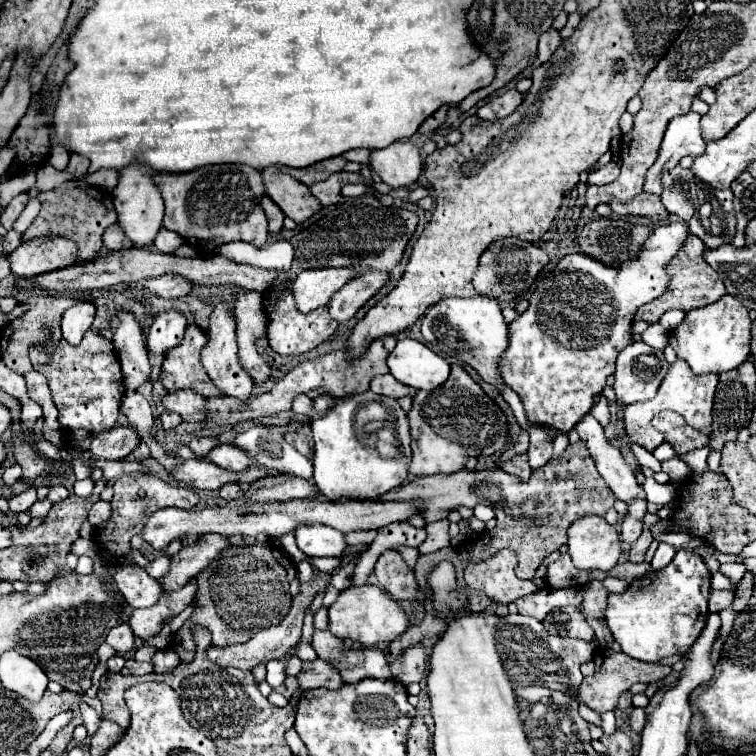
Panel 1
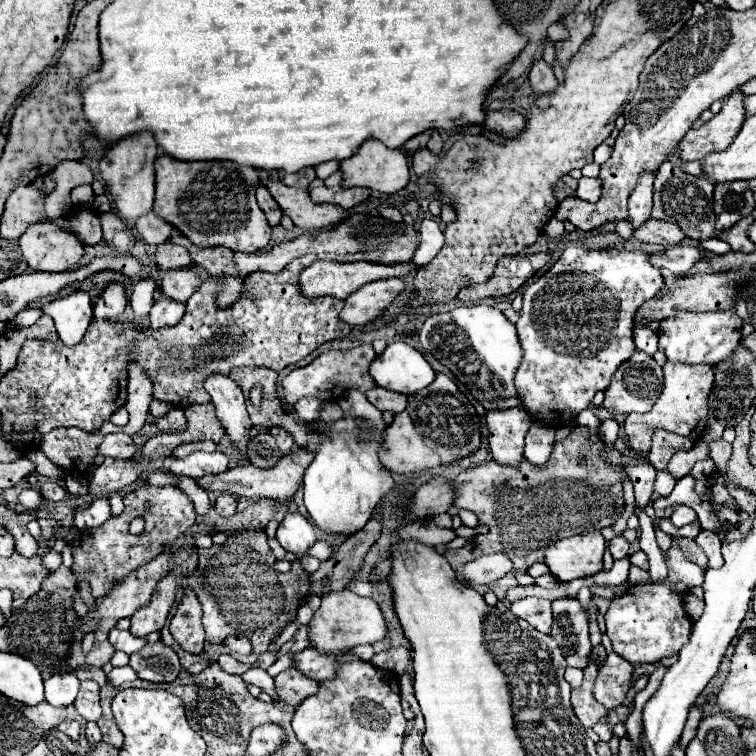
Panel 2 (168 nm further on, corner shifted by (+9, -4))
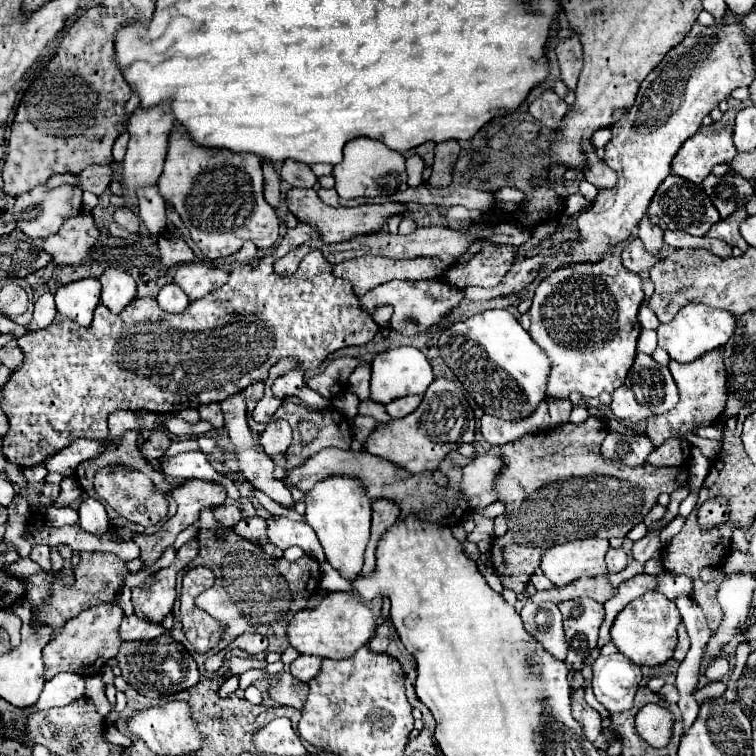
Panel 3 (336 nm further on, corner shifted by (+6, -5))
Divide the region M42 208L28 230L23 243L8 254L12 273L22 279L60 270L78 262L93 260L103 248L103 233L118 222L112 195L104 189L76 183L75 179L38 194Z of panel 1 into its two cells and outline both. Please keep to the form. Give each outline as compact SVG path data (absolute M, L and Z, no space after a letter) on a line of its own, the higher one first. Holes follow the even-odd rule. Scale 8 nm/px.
M75 179L46 192L41 191L38 198L42 208L28 230L23 233L24 241L47 235L68 237L78 247L78 261L82 263L99 255L104 246L103 233L111 224L118 222L112 195L104 189L76 183Z
M59 235L32 238L8 254L12 273L22 279L60 270L78 263L78 247L73 240Z

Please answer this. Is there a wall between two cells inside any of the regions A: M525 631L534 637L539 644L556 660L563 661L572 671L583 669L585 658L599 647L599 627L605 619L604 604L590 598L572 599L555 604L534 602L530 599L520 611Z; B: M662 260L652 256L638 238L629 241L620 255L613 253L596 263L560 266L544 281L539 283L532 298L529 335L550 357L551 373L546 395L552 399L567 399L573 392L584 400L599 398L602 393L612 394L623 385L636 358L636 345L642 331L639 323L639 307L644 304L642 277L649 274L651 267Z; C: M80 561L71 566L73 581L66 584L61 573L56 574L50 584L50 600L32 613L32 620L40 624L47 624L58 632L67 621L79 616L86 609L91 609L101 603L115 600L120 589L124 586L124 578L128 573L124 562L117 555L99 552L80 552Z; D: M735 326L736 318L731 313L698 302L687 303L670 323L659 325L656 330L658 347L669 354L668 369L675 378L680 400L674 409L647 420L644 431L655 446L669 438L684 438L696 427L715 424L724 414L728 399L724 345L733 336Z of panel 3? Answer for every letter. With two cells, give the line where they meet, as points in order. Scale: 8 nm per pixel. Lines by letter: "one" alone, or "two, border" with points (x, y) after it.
A: two, border (558, 604), (557, 608), (561, 616), (564, 639), (567, 645), (565, 661)
B: two, border (620, 255), (620, 261), (625, 268), (643, 275)
C: one
D: two, border (723, 346), (708, 350), (689, 362), (684, 363), (673, 359), (670, 360)

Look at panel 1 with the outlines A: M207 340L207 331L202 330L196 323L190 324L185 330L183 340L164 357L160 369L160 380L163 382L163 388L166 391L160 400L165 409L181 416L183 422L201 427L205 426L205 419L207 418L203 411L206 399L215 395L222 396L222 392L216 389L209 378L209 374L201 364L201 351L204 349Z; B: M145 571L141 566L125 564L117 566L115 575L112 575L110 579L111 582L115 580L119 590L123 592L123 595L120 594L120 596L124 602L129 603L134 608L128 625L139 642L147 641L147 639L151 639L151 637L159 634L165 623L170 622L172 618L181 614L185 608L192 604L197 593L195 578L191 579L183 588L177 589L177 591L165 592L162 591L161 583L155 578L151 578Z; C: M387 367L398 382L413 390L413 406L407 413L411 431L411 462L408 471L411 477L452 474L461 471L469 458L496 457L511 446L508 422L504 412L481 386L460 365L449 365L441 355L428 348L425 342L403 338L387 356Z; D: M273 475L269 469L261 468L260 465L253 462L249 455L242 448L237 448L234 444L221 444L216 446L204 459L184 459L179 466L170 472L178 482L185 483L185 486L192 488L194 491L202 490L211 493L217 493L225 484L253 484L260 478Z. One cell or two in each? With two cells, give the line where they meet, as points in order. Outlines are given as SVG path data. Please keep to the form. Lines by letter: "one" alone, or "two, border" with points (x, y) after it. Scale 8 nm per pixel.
A: two, border (165, 392), (191, 389), (205, 399)
B: two, border (163, 591), (155, 603), (147, 607), (134, 609)
C: two, border (450, 365), (448, 375), (443, 383), (432, 389), (416, 389), (413, 391)
D: two, border (204, 459), (237, 472), (254, 463)

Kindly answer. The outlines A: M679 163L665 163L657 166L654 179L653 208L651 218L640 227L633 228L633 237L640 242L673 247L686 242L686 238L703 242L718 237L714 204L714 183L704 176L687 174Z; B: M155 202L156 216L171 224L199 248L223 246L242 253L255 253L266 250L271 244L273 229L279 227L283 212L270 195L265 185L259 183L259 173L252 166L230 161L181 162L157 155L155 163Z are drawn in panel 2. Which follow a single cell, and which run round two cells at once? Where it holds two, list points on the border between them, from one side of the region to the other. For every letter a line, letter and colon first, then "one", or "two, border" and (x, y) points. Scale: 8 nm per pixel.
A: two, border (651, 218), (666, 218), (673, 221), (686, 237)
B: two, border (259, 183), (254, 190), (256, 203), (267, 222), (273, 228)

